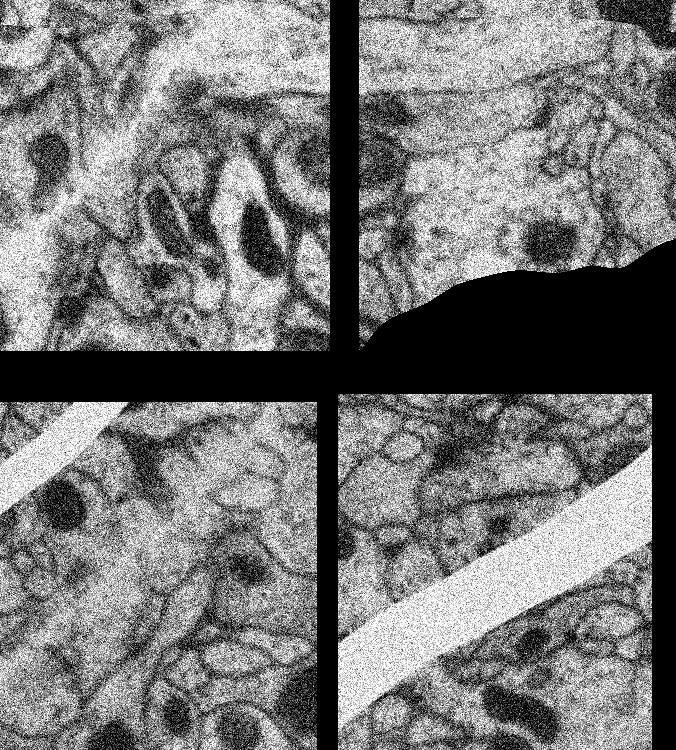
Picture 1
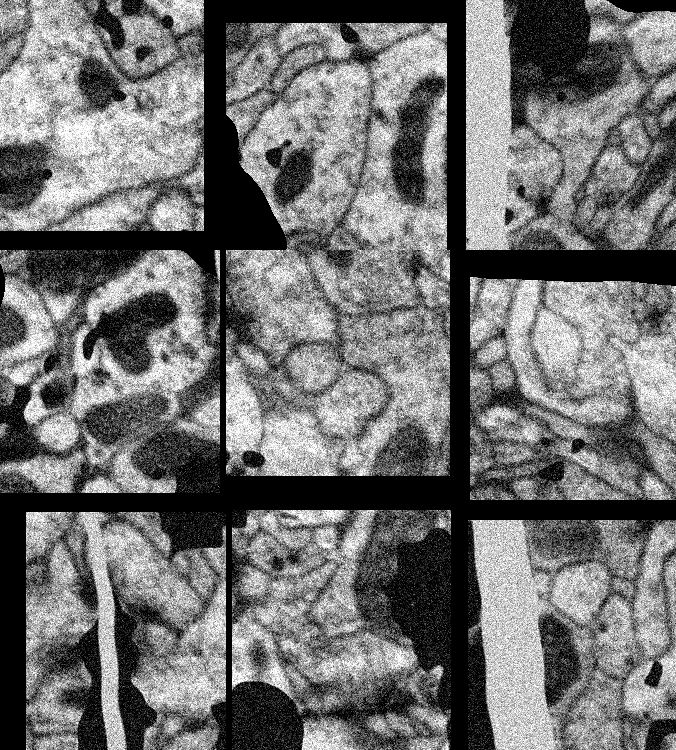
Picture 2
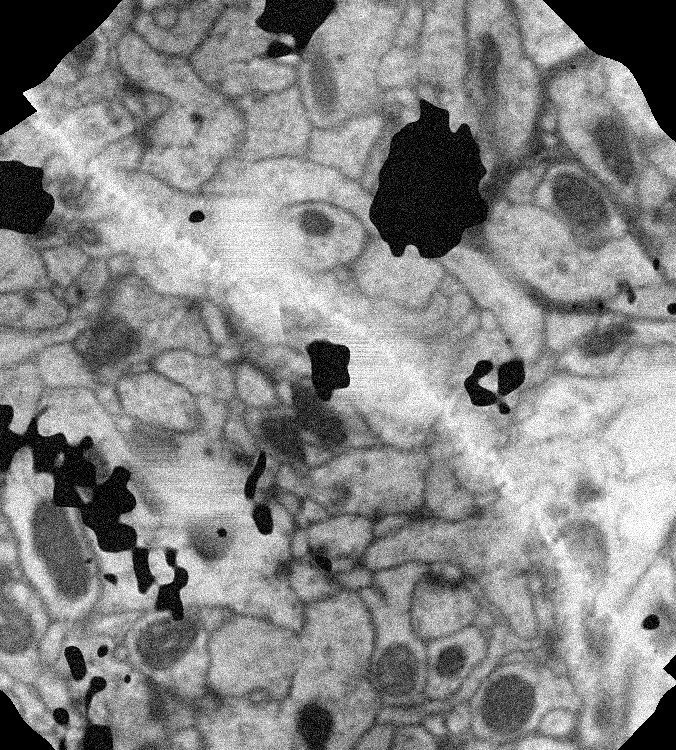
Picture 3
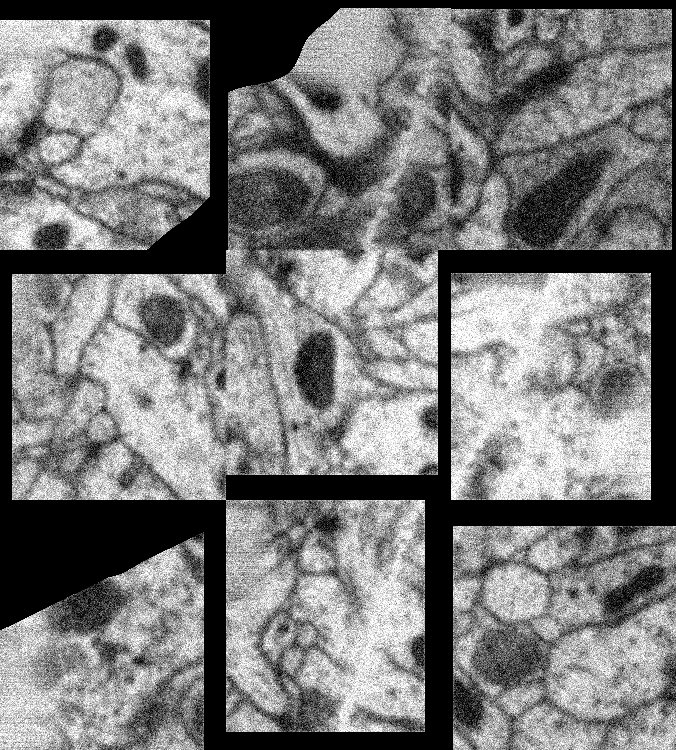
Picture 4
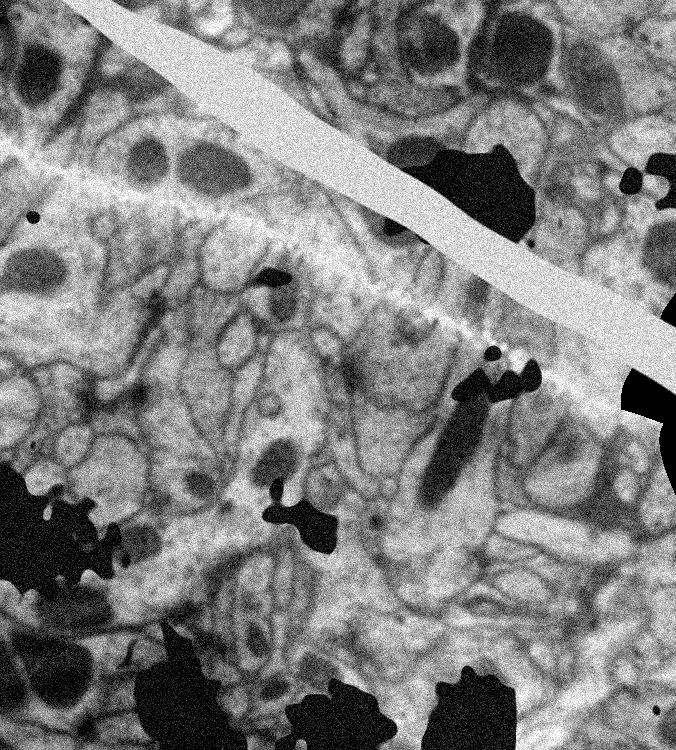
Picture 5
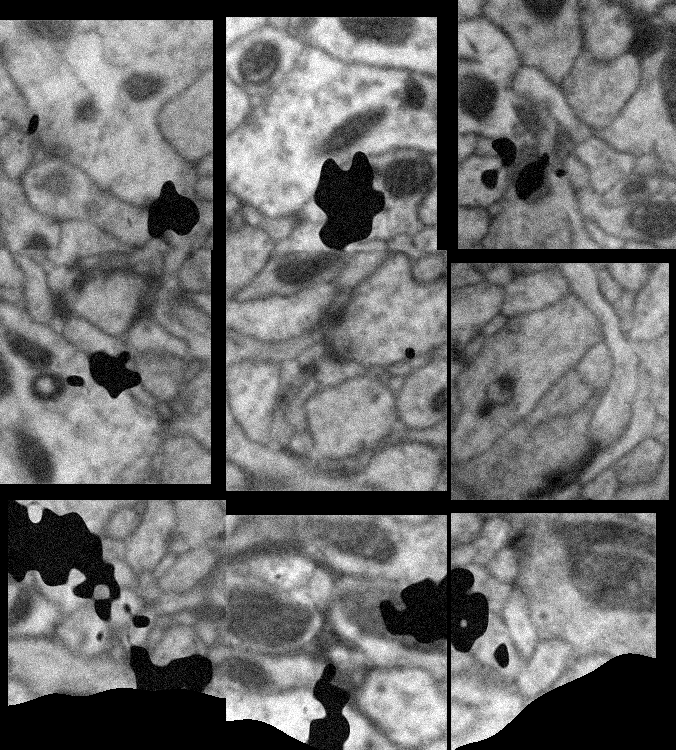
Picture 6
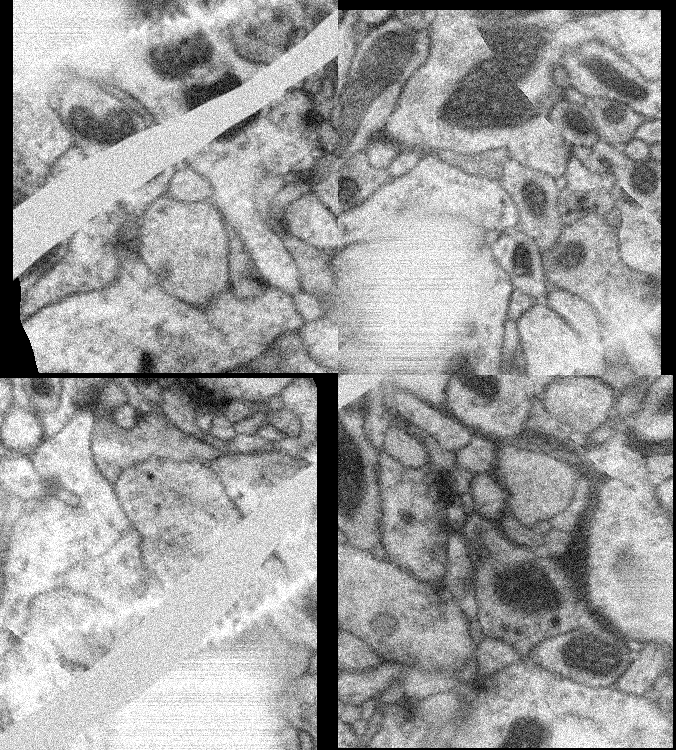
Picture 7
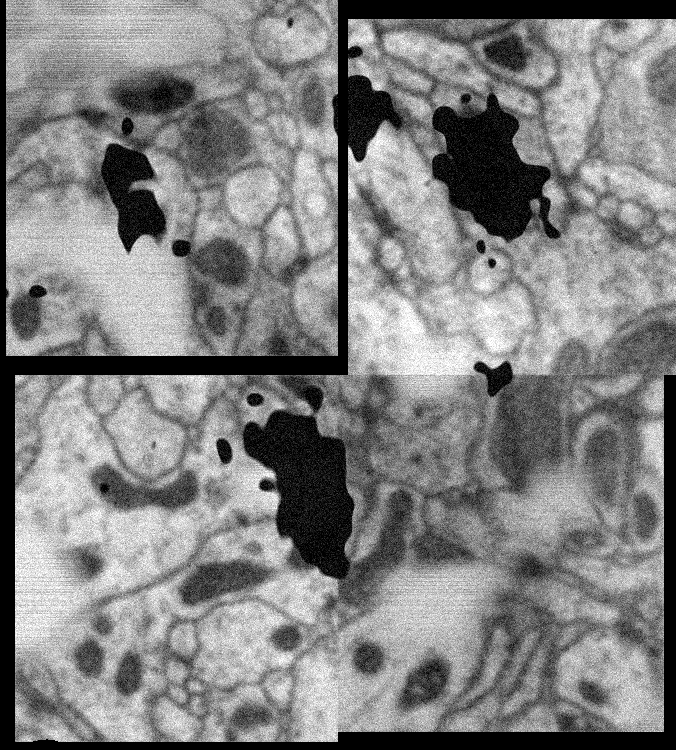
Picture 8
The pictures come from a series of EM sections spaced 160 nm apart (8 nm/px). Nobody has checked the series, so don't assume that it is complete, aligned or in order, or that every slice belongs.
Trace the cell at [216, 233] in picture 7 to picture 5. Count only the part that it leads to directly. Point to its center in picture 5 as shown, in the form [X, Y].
[110, 486]

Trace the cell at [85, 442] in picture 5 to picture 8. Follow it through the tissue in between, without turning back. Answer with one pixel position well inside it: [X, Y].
[106, 389]

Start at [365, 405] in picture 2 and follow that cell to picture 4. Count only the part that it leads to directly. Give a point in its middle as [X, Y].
[464, 415]

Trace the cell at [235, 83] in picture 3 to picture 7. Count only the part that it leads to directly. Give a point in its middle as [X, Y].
[189, 528]

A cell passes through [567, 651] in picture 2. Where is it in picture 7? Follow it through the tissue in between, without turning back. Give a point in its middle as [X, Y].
[262, 36]

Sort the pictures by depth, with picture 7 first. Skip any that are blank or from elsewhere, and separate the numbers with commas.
7, 3, 6, 2, 8, 4, 1, 5

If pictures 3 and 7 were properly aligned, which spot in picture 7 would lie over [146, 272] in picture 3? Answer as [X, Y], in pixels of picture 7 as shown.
[626, 239]

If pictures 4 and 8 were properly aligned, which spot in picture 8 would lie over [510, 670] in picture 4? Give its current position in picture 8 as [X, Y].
[193, 148]

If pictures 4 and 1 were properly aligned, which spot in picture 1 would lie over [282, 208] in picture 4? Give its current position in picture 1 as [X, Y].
[322, 154]

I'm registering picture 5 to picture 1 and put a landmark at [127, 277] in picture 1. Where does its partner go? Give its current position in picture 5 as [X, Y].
[625, 667]

